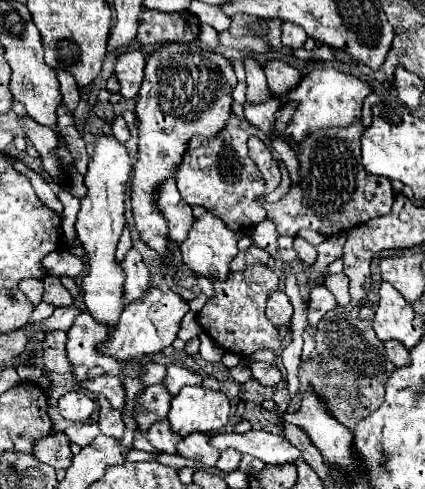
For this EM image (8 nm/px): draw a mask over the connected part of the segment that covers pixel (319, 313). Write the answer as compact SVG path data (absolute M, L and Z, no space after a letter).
M325 284L315 286L311 290L309 298L311 298L311 302L309 302L309 324L317 326L317 322L323 318L323 314L335 308L335 298L331 296L331 292L327 292Z

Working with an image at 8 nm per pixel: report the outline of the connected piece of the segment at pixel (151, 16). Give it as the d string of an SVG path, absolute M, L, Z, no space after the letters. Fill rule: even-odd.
M145 10L139 20L137 42L141 46L159 46L167 42L195 42L199 22L191 12L157 12Z

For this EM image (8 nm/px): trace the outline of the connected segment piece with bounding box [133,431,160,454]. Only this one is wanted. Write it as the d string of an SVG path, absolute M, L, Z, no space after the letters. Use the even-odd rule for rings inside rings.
M134 432L134 441L133 445L135 449L143 450L149 453L156 453L159 454L160 452L154 448L149 440L143 436L140 432Z

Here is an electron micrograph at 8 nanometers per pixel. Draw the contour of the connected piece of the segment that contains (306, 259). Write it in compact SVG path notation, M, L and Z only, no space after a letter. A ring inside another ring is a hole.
M295 236L295 240L293 240L293 250L297 252L303 268L309 268L309 266L315 262L315 258L317 258L315 246L311 246L309 242L305 242L301 236Z

